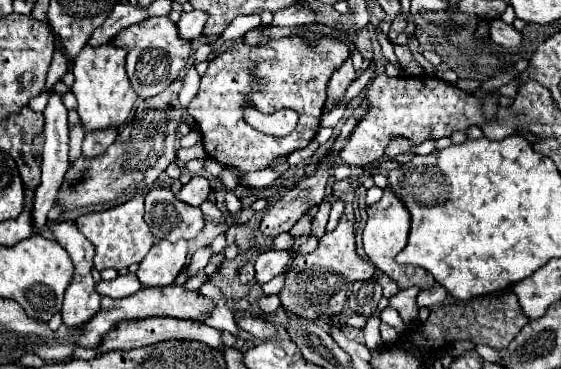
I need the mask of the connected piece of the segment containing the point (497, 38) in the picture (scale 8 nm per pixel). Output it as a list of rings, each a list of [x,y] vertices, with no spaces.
[[[492,19],[488,27],[490,27],[490,39],[492,39],[496,45],[520,47],[522,35],[520,35],[512,25],[506,25],[502,19]]]

